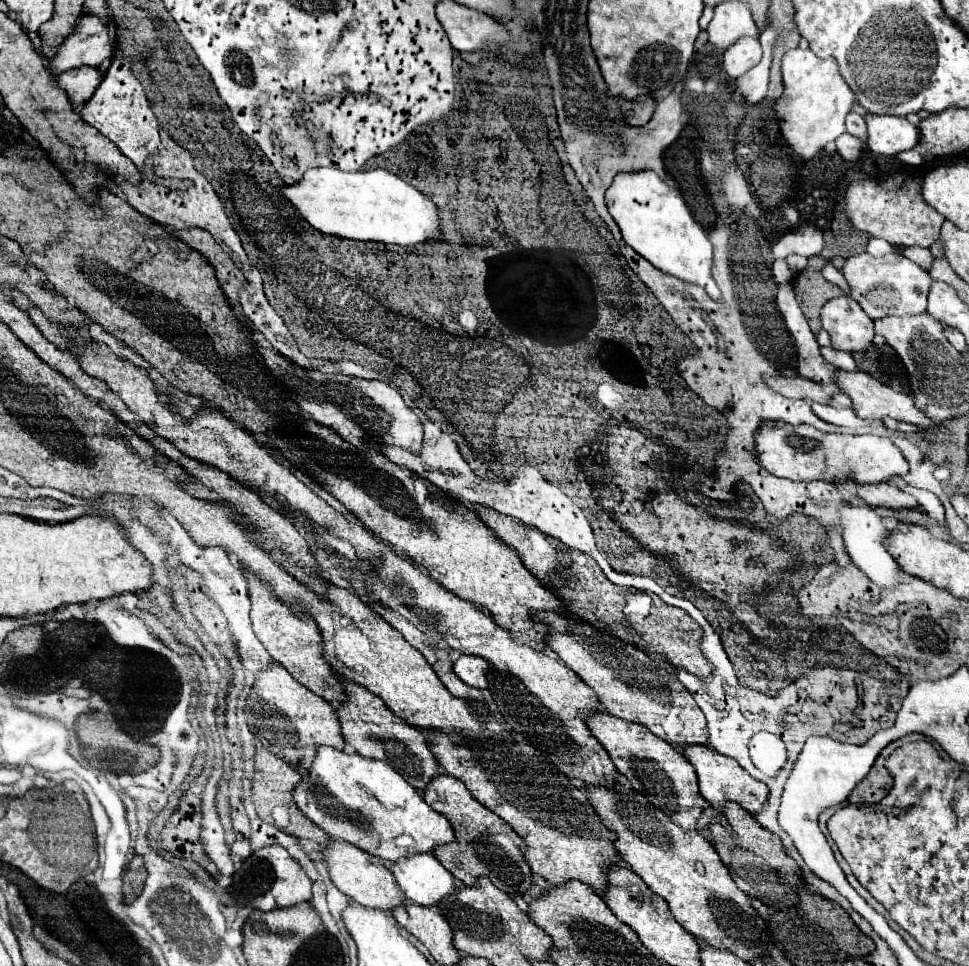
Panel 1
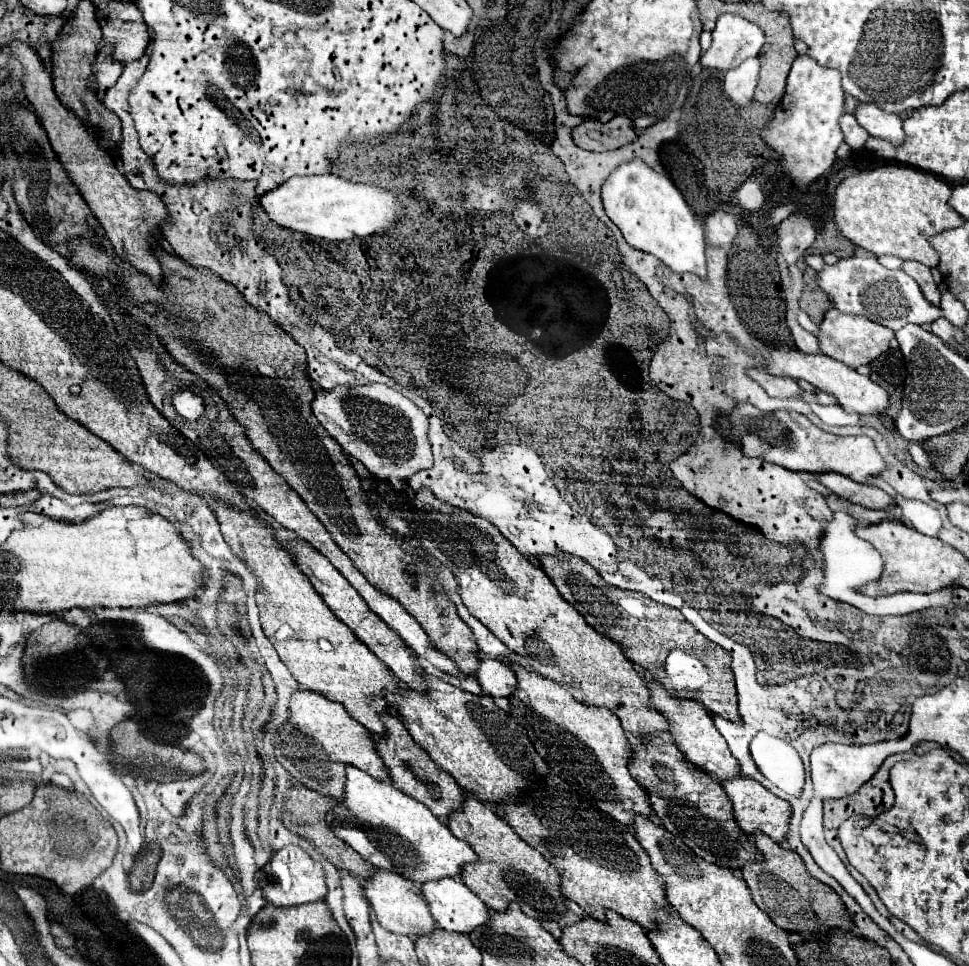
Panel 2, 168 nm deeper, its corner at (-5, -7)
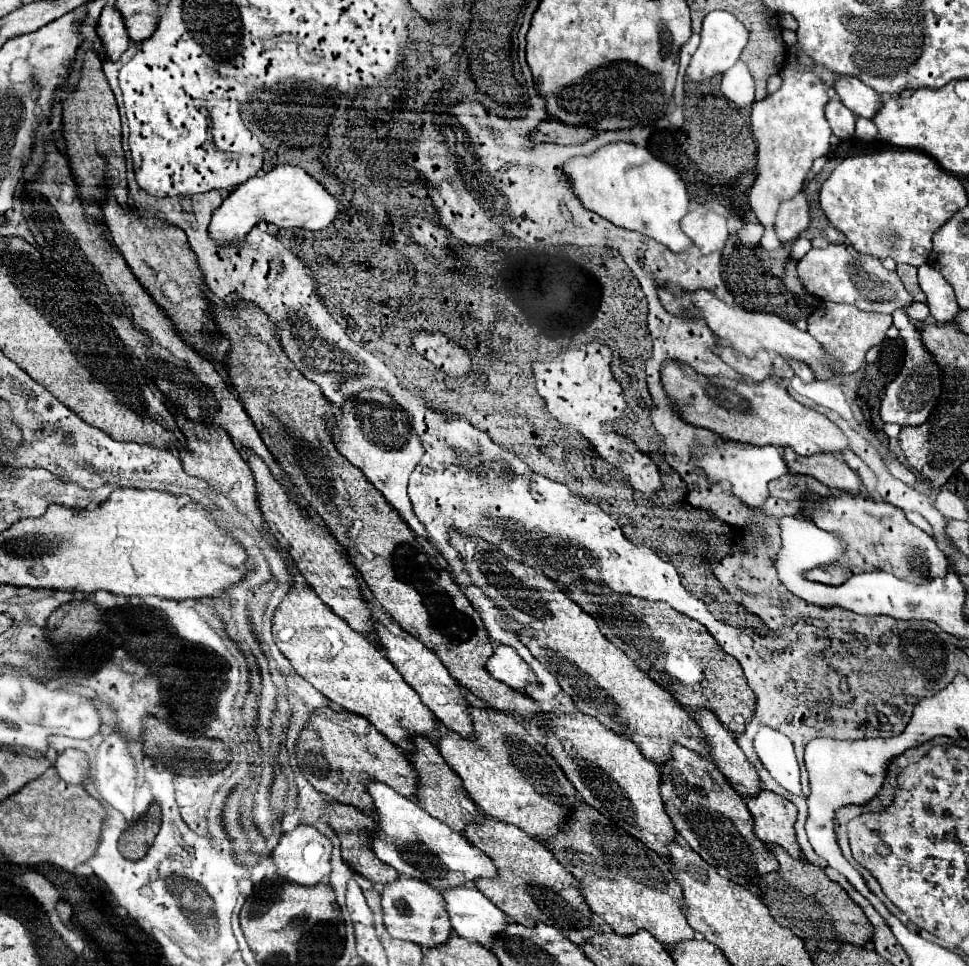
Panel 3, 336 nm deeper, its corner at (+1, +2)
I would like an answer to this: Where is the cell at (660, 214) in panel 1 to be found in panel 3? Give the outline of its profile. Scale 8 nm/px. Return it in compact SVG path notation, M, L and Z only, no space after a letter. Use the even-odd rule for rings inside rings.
M623 141L609 143L593 151L593 155L565 163L565 177L585 209L609 219L617 227L653 237L671 251L685 251L693 245L679 227L689 207L687 187L671 165L653 157L645 147Z

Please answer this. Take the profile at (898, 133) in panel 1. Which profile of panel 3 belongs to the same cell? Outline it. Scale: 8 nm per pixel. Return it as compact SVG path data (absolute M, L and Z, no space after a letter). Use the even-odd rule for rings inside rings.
M835 75L833 79L833 89L837 91L839 99L843 101L845 107L849 107L855 115L873 119L873 115L881 107L881 97L875 93L871 87L867 87L863 81L853 79L853 77L843 77Z

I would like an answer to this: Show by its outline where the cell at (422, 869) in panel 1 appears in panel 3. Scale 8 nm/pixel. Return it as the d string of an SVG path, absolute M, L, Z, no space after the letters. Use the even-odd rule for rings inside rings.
M455 887L443 895L453 931L471 943L491 949L493 939L509 925L509 917L477 887Z

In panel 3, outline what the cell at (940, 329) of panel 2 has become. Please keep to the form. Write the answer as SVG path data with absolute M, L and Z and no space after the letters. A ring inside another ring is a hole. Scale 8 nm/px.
M913 301L909 307L905 307L905 313L909 315L909 319L913 319L917 323L923 323L929 317L929 307L925 303Z

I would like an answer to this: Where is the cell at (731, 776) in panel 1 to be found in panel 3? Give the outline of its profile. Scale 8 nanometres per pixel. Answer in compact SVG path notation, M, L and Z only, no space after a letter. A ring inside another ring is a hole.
M763 789L761 795L745 797L745 803L755 819L755 835L763 843L781 845L793 859L803 859L795 837L797 807L791 801Z

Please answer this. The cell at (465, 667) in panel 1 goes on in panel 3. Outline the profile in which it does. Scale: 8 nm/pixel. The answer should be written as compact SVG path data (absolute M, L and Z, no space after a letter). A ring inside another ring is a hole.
M505 645L497 647L493 657L489 657L487 671L495 679L499 679L519 691L523 691L529 683L535 681L535 673L531 671L531 667L519 657L519 653L515 649L505 647Z

